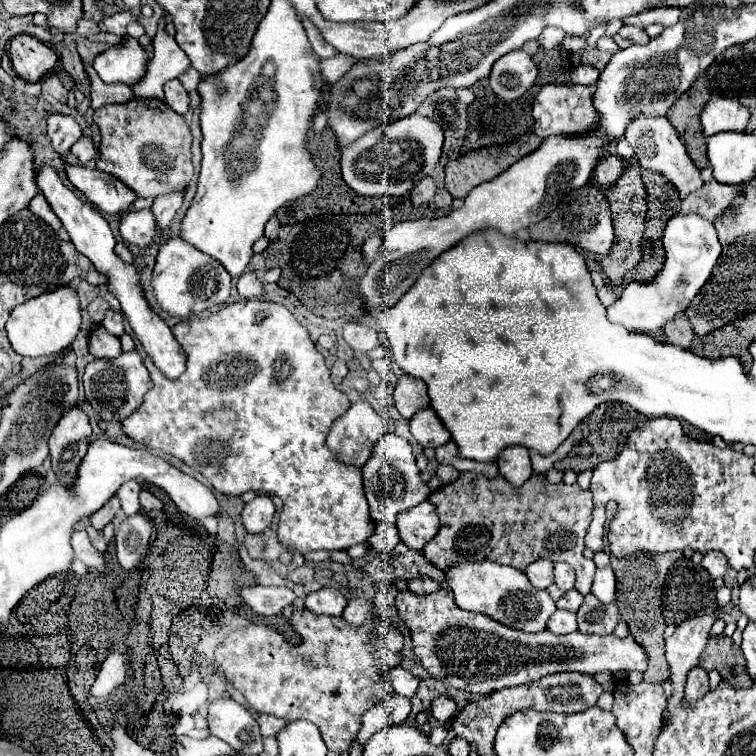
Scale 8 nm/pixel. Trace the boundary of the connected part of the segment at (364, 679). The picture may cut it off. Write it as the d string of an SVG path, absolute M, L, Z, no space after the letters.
M306 609L294 611L290 625L294 629L292 637L264 623L240 627L218 645L216 661L232 685L246 697L250 709L286 721L308 719L318 725L328 751L348 751L360 731L364 711L382 701L380 693L384 697L392 695L384 667L400 663L398 651L404 647L404 641L392 623L384 619L376 625L376 641L366 637L372 625L354 629L342 617L316 615Z

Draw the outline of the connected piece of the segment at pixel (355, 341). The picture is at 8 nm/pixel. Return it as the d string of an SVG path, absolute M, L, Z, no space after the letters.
M346 323L344 325L344 339L346 343L354 349L354 351L370 351L376 347L378 343L378 333L368 329L368 327L360 327L356 323Z

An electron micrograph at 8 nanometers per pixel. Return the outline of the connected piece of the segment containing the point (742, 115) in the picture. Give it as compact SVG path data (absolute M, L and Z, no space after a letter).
M736 97L710 99L700 113L700 123L706 137L722 131L744 131L748 119L748 109Z

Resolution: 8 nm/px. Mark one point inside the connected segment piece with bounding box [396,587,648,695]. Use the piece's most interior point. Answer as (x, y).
(466, 650)

